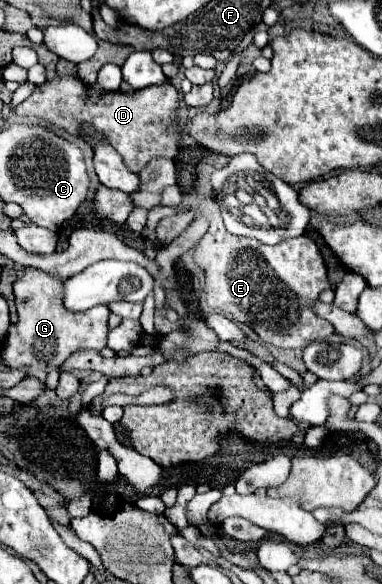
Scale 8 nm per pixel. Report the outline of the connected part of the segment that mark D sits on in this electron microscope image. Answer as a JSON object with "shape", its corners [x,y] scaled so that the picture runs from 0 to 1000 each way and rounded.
{"shape":[[[147,128],[136,139],[120,139],[89,152],[89,159],[42,183],[47,197],[99,197],[183,228],[209,228],[209,211],[236,211],[257,224],[277,231],[288,248],[319,265],[330,283],[366,296],[372,286],[393,276],[393,269],[445,269],[455,272],[466,262],[466,231],[445,214],[461,204],[471,159],[445,146],[393,146],[351,163],[330,163],[314,156],[272,159],[257,170],[241,170],[230,149],[194,128]]]}

